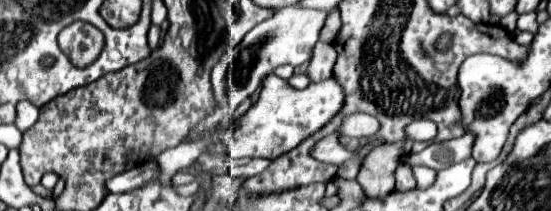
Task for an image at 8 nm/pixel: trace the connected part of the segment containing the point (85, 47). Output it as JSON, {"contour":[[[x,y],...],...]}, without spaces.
{"contour":[[[73,22],[59,34],[59,46],[73,66],[85,68],[101,54],[105,38],[93,24]]]}

